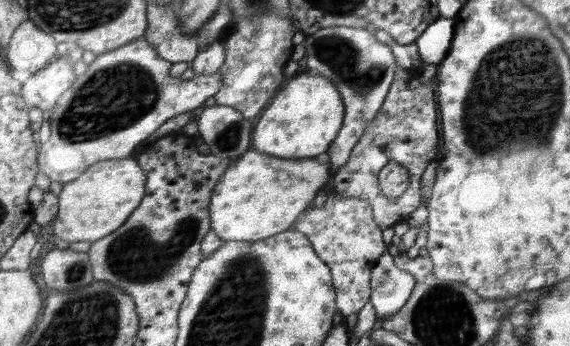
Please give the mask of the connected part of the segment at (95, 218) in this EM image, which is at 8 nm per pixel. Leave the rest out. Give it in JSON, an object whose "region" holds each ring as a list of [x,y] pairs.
{"region":[[[136,158],[108,159],[90,166],[84,174],[74,179],[74,183],[65,183],[58,195],[57,217],[48,228],[52,237],[64,241],[86,242],[110,236],[119,229],[132,211],[140,205],[146,187],[146,173]]]}

